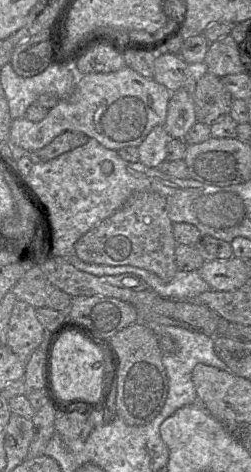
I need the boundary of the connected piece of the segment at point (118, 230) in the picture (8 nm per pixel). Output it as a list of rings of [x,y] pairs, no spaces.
[[[137,192],[113,215],[80,237],[74,245],[74,253],[86,263],[134,266],[157,275],[164,282],[170,282],[178,272],[176,245],[166,199],[156,192]]]

